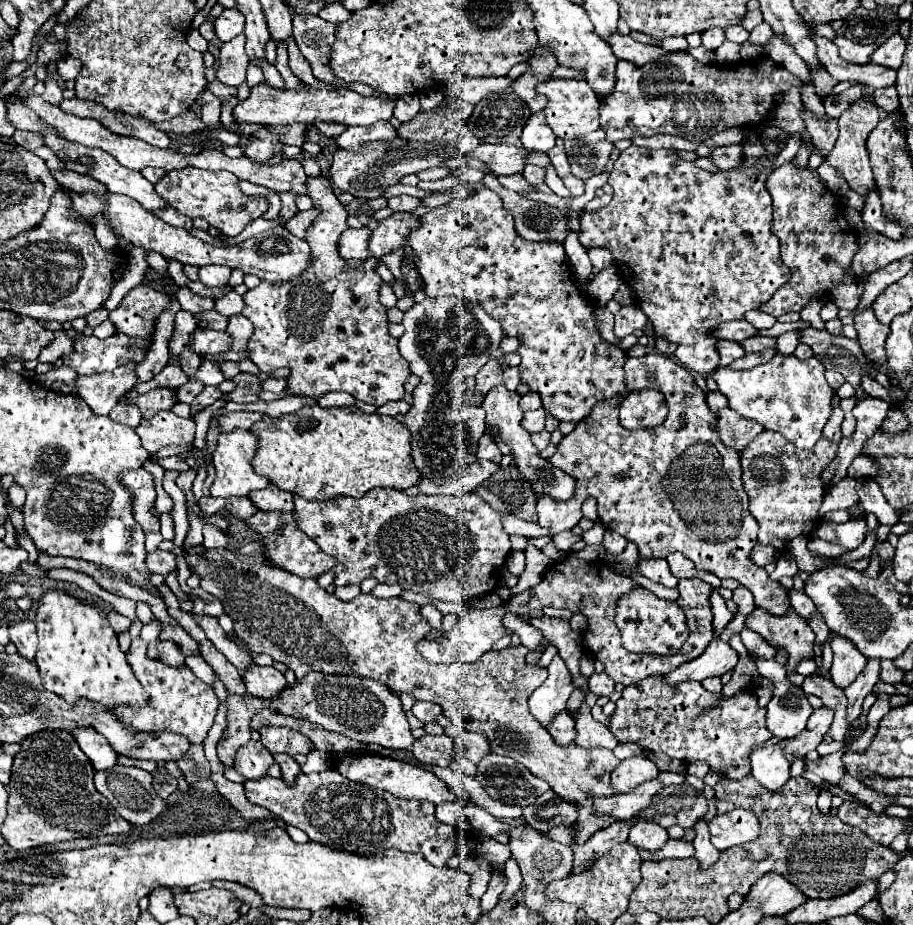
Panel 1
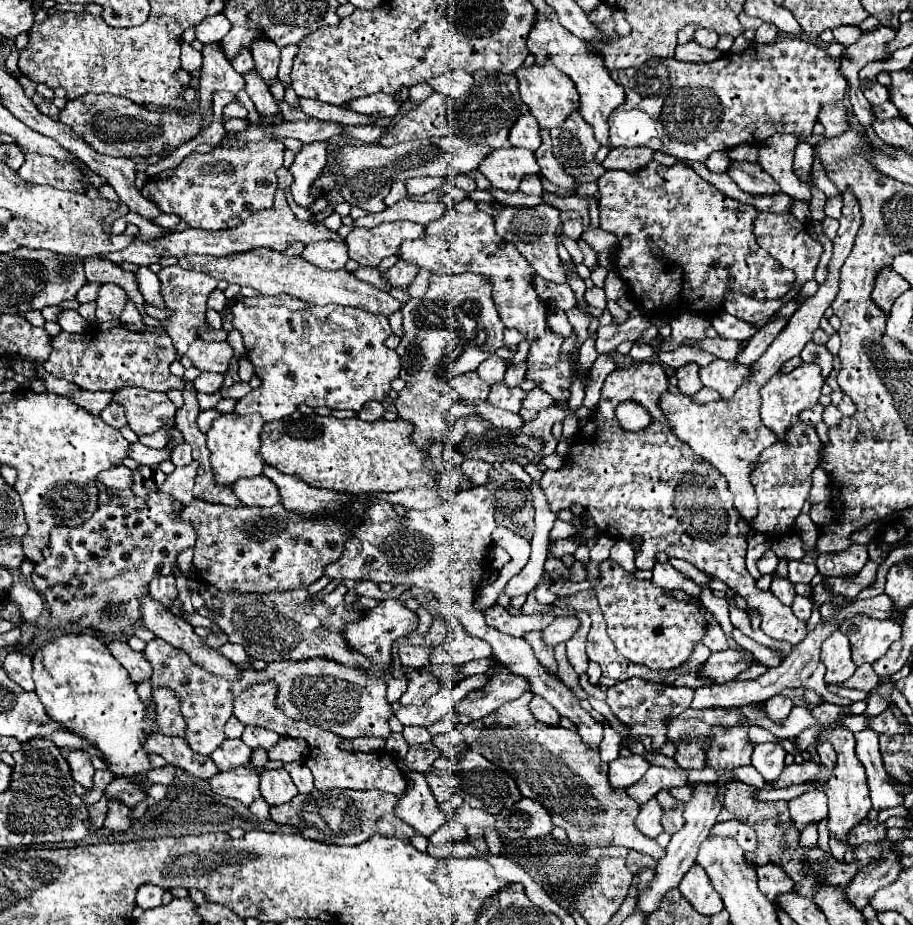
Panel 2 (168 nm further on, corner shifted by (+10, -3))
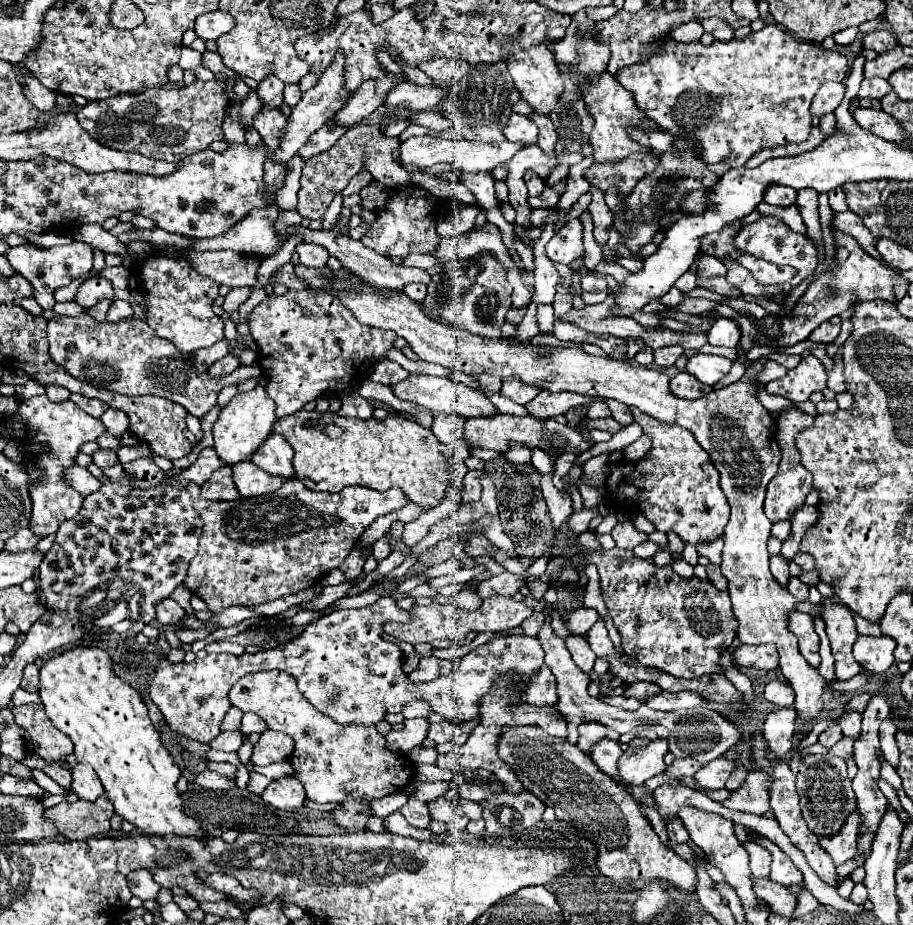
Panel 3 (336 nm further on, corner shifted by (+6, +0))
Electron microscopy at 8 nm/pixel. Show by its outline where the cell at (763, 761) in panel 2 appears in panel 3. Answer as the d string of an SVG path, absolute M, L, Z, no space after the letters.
M776 707L764 723L764 729L762 729L764 739L768 741L768 747L776 759L784 759L794 747L794 731L796 731L794 719L796 719L794 707L792 709Z

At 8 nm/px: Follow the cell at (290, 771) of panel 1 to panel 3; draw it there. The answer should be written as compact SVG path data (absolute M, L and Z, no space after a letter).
M280 777L274 779L262 793L262 799L282 811L298 811L304 805L306 791L302 789L302 783L296 777Z

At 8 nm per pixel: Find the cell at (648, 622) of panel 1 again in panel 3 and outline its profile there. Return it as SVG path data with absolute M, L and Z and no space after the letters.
M598 549L588 553L596 555L594 565L598 567L600 575L602 599L606 603L608 615L622 635L622 649L626 655L632 655L642 665L656 667L664 673L686 679L700 677L704 673L722 673L718 665L720 649L730 647L736 637L736 619L732 615L730 599L726 593L720 593L712 583L698 579L696 575L686 581L668 569L658 569L652 559L638 559L630 549Z

